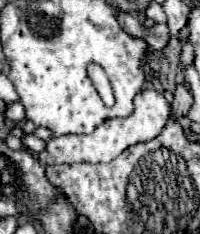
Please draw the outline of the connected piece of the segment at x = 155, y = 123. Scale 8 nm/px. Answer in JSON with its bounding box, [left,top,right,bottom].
[38,90,170,164]

